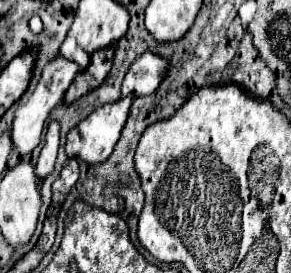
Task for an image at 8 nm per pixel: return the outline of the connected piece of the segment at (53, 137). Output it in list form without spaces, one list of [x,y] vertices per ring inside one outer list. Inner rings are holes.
[[[50,121],[48,131],[46,131],[44,147],[42,147],[38,163],[36,163],[36,177],[38,179],[44,179],[46,175],[52,173],[58,147],[60,147],[60,125],[58,125],[58,121]]]

